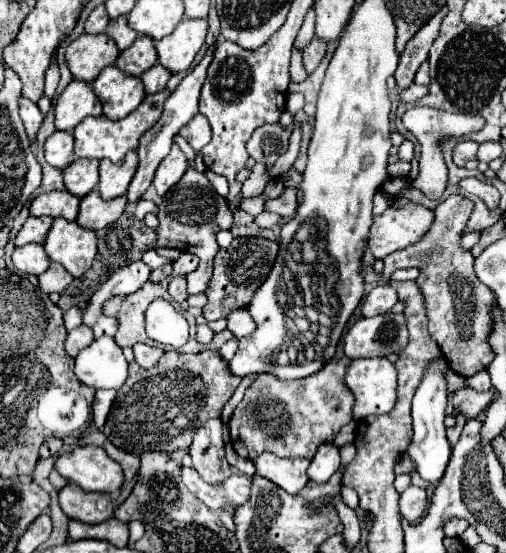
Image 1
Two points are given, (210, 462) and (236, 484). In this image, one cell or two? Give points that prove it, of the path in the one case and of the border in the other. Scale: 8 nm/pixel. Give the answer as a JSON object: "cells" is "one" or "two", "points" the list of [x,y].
{"cells":"two","points":[[193,467],[200,473],[201,479],[208,481],[210,484],[223,483],[234,471]]}

